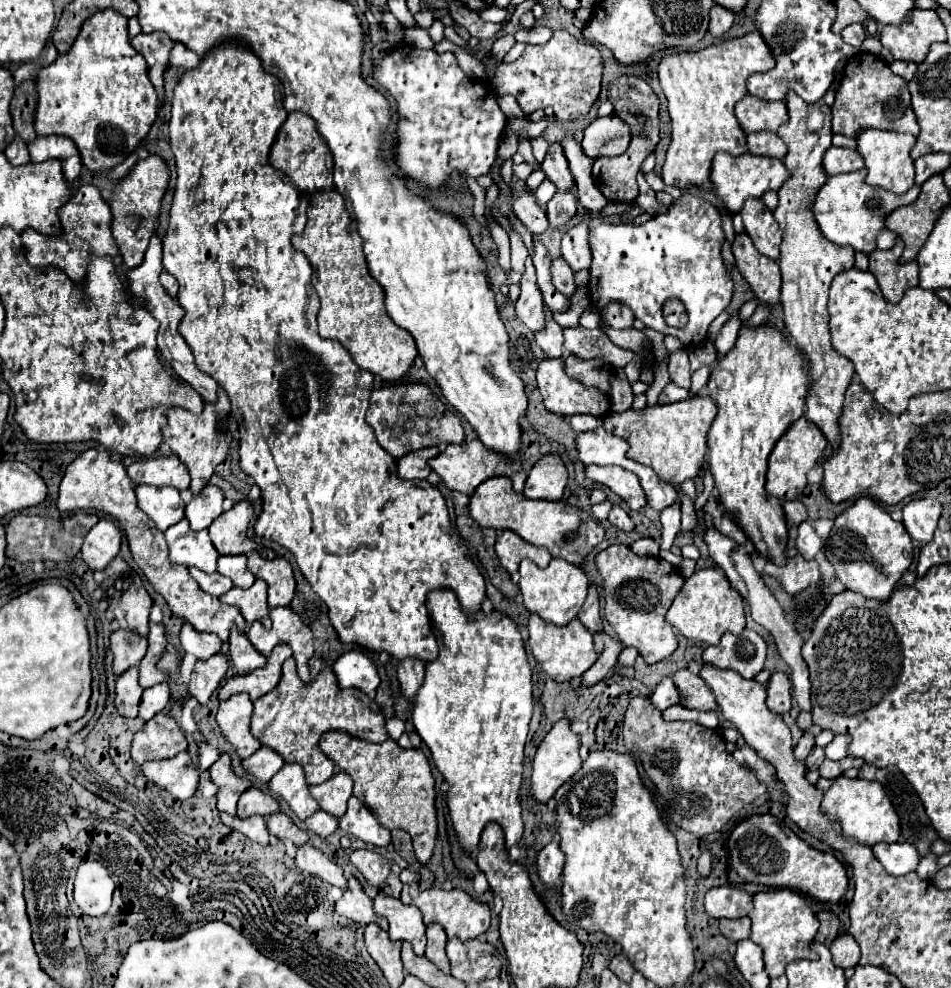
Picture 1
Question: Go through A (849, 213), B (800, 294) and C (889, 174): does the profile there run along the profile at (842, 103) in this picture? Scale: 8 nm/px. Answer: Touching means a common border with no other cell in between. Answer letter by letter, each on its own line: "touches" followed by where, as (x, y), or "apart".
A: apart
B: touches (831, 121)
C: touches (886, 130)

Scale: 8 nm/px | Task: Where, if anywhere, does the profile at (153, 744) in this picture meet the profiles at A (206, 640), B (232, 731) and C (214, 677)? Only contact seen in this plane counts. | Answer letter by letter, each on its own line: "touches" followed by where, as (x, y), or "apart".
A: apart
B: apart
C: apart

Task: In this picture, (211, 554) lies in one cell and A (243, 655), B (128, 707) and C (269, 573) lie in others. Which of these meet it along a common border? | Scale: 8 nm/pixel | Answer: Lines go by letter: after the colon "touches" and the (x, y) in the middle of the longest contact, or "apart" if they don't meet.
A: apart
B: apart
C: apart

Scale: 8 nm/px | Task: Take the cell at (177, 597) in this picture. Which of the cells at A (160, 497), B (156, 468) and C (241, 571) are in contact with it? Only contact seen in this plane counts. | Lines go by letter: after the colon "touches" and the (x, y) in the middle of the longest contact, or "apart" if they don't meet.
A: touches (145, 512)
B: touches (129, 477)
C: apart

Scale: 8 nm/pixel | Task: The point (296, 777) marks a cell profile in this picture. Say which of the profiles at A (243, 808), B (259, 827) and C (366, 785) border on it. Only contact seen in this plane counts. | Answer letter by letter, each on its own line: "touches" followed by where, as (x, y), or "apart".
A: touches (273, 796)
B: apart
C: apart

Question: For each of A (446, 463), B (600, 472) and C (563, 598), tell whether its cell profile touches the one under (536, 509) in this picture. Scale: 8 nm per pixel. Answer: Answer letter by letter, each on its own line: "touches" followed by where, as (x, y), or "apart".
A: touches (498, 476)
B: apart
C: touches (566, 560)

